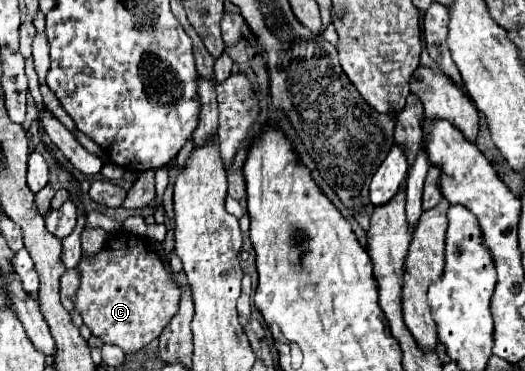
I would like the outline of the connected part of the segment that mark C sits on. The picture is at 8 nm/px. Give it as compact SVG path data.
M127 231L115 233L113 237L109 237L105 241L105 247L101 249L101 253L97 257L81 259L77 269L81 271L81 285L75 295L75 307L81 311L83 323L103 343L117 345L125 353L139 351L141 347L151 343L155 337L159 337L163 327L177 313L177 301L181 295L179 287L173 283L169 269L159 259L159 255L149 247L149 243L145 239L141 239L137 235L131 235Z

